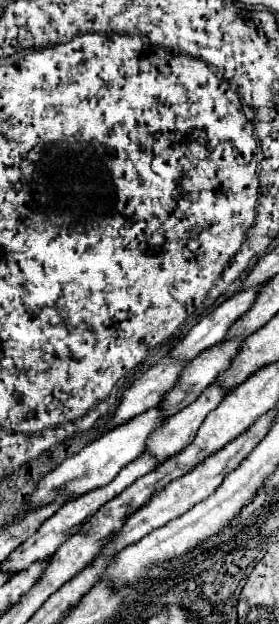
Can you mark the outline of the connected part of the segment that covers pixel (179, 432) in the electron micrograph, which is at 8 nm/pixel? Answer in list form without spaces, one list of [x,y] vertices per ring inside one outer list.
[[[210,385],[192,405],[184,407],[176,415],[168,417],[168,421],[164,421],[164,429],[152,435],[152,441],[148,441],[146,449],[152,457],[156,457],[158,465],[164,463],[168,457],[180,453],[196,437],[198,427],[202,425],[206,415],[218,407],[224,395],[226,393],[218,385]]]

